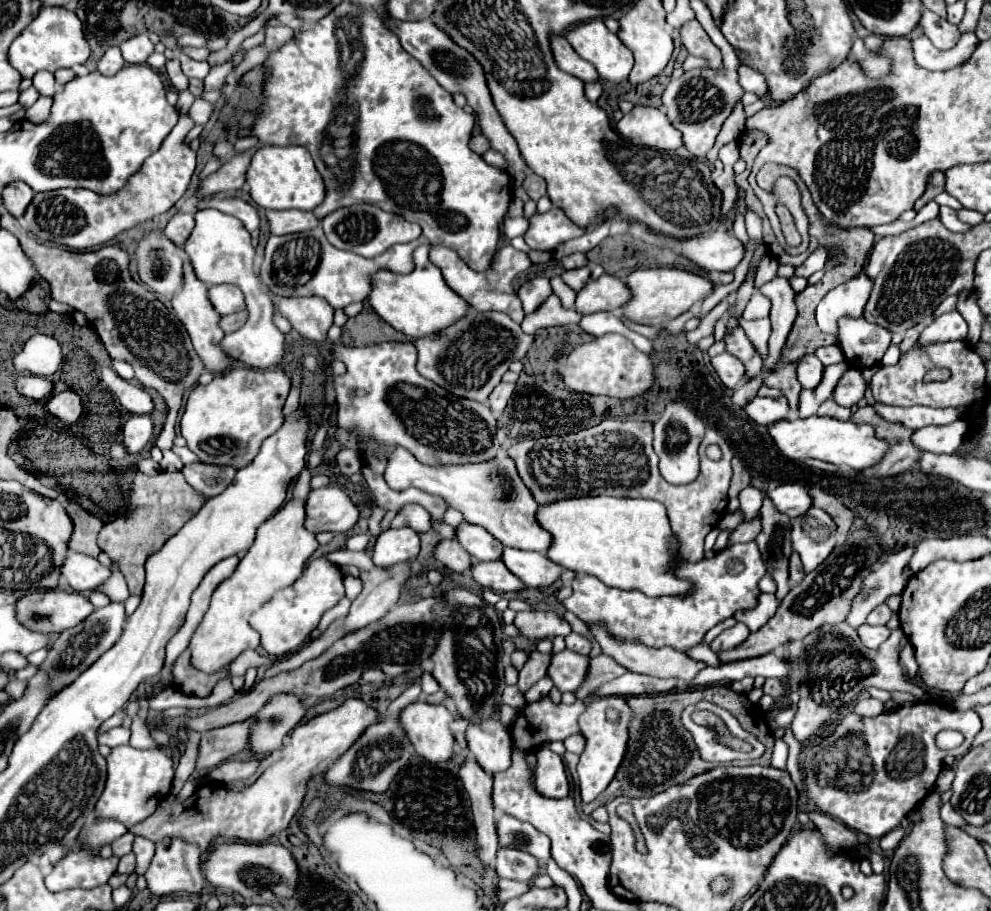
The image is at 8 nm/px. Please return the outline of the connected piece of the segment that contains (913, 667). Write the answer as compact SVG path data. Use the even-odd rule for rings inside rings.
M906 643L904 649L900 651L900 661L902 661L902 665L908 671L908 677L914 681L916 671L918 671L918 665L916 665L916 657L914 657L914 647L910 643Z

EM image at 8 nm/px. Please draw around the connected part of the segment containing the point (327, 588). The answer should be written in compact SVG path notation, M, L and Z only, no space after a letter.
M314 559L304 569L302 577L294 581L294 585L280 589L276 597L272 597L272 601L268 601L266 605L262 605L262 609L252 613L250 625L260 633L264 651L280 657L290 651L296 651L306 639L310 639L310 633L316 629L322 613L334 607L342 597L344 585L340 569L328 559Z

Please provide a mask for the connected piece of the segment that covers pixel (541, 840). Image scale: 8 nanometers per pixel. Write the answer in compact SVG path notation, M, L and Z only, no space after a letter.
M498 817L496 833L500 847L514 847L524 853L530 853L538 861L550 859L550 839L536 831L530 823L522 823L516 817Z

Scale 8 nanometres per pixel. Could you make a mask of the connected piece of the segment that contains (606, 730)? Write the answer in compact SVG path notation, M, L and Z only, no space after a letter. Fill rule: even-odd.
M598 697L598 699L592 699L584 711L584 715L580 717L580 731L582 735L586 737L586 749L584 753L580 755L580 761L578 761L578 777L580 777L580 795L582 795L582 801L584 803L590 803L594 801L608 785L610 781L614 779L614 775L618 773L624 757L626 757L626 751L628 751L628 727L630 727L630 721L632 721L634 713L632 709L628 707L626 699L622 697ZM608 707L614 707L622 713L622 719L618 725L612 725L606 721L606 715L604 711Z

